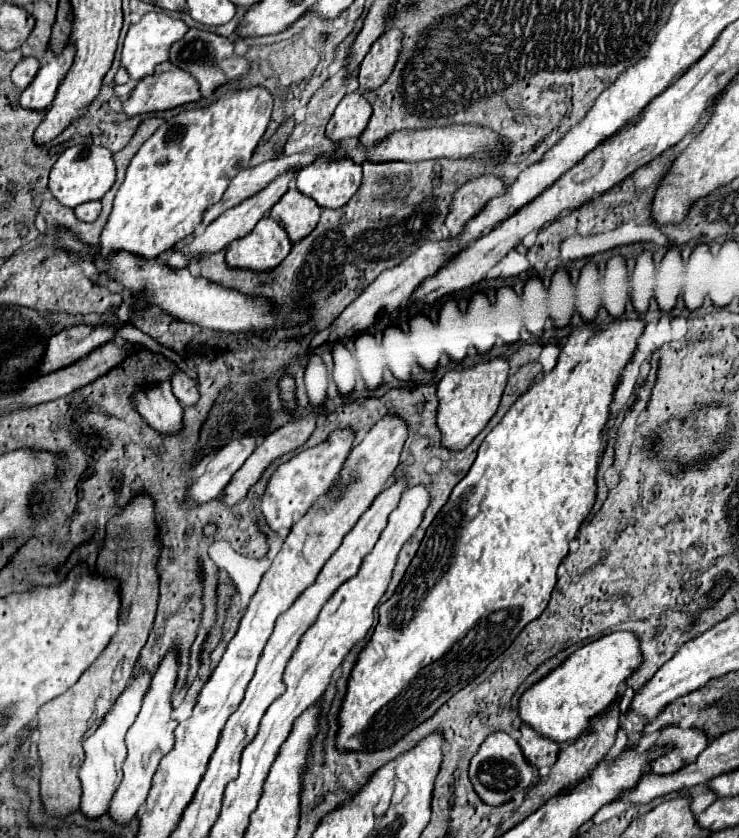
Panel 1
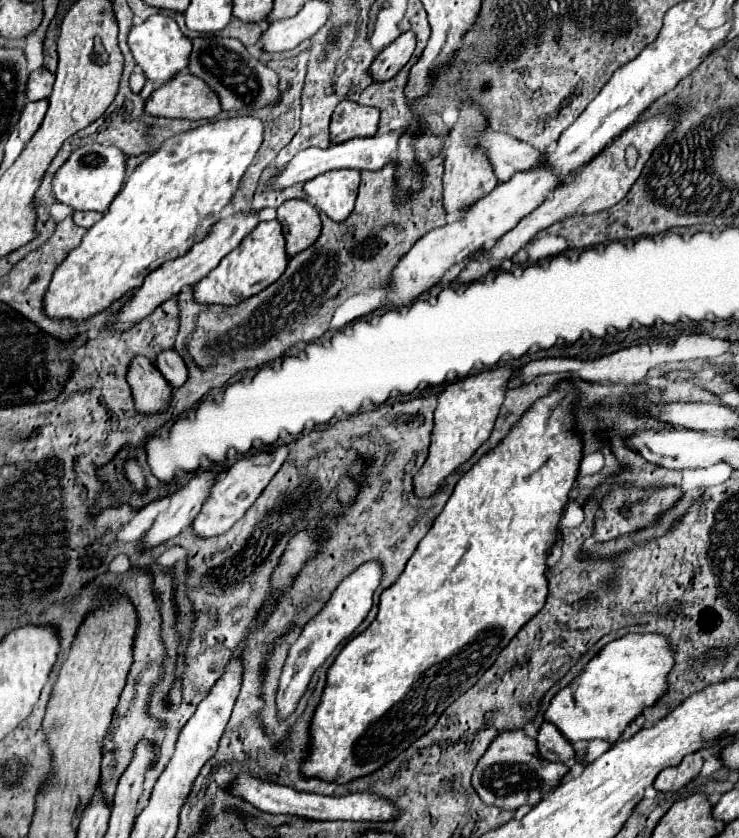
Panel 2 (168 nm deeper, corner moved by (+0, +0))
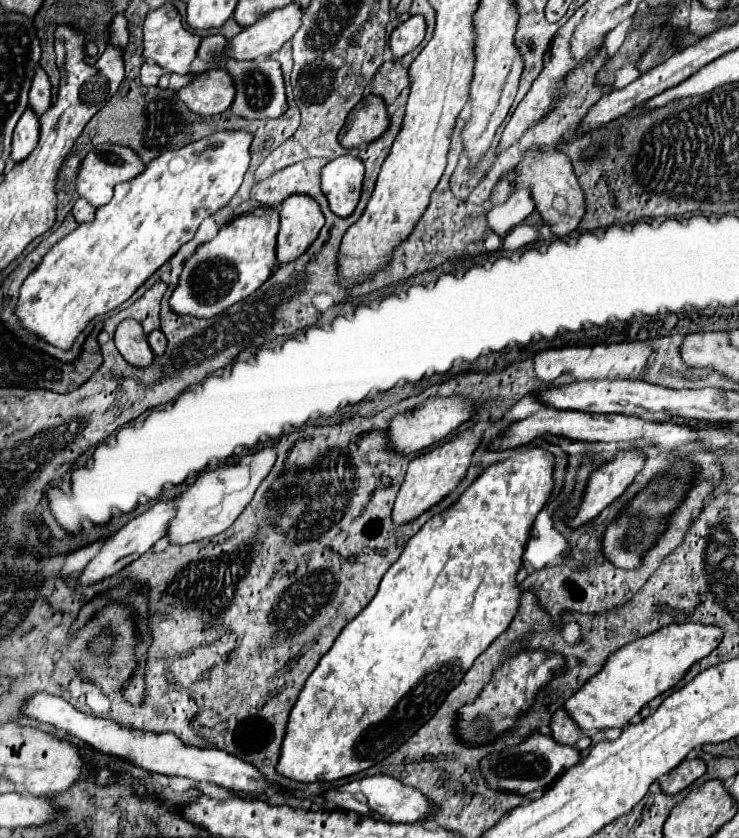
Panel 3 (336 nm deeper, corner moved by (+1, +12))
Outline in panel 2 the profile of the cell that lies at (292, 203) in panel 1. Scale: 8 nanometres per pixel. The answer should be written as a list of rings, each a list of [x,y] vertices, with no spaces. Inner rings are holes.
[[[287,200],[277,208],[277,220],[283,226],[287,256],[293,258],[299,252],[315,244],[321,234],[321,218],[315,206],[307,200]]]

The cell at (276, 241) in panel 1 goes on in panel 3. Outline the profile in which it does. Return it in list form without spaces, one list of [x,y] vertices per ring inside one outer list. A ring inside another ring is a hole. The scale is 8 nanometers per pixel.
[[[258,208],[242,214],[230,224],[222,226],[216,238],[196,248],[194,256],[186,260],[180,274],[178,288],[170,298],[170,306],[176,314],[190,314],[198,318],[210,318],[238,300],[250,296],[262,286],[276,266],[276,234],[278,234],[278,210]]]

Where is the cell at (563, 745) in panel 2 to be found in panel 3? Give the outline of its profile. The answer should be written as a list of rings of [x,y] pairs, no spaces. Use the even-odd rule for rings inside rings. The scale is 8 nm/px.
[[[558,708],[554,714],[552,714],[552,720],[550,720],[550,730],[552,730],[552,738],[558,742],[558,744],[566,744],[566,746],[574,746],[582,750],[582,740],[584,740],[584,748],[590,746],[590,738],[584,734],[582,738],[582,730],[576,726],[576,722],[566,714],[564,708]]]

